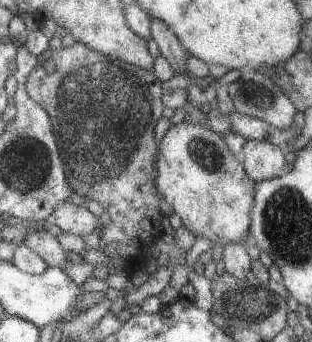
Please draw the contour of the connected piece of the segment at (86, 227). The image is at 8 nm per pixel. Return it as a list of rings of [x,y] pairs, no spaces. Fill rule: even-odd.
[[[70,201],[61,204],[53,214],[52,219],[64,233],[88,236],[92,232],[101,231],[101,220],[86,206],[80,206]]]

